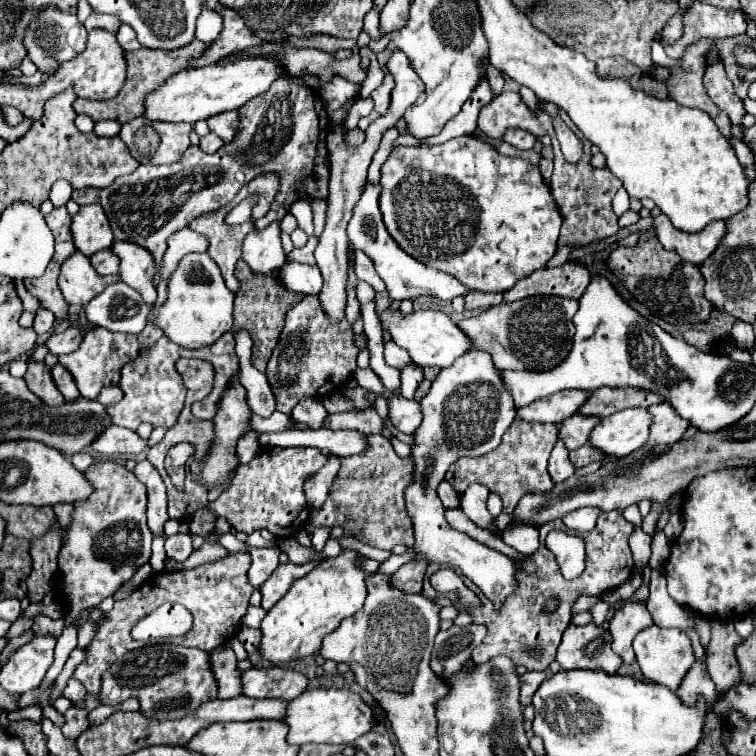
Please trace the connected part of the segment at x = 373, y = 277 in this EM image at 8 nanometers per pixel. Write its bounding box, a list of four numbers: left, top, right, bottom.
[355,251,385,293]

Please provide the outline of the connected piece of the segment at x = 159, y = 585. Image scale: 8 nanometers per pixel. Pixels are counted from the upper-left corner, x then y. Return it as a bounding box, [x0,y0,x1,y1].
[73,553,255,695]

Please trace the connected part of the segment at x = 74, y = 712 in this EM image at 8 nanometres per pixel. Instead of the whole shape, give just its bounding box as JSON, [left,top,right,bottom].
[61,707,89,741]

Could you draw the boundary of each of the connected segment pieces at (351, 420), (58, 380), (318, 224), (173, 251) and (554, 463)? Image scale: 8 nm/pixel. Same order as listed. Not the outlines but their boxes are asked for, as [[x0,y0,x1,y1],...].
[[327,409,383,433],[51,363,79,401],[313,201,327,237],[157,229,209,305],[549,441,575,483]]

